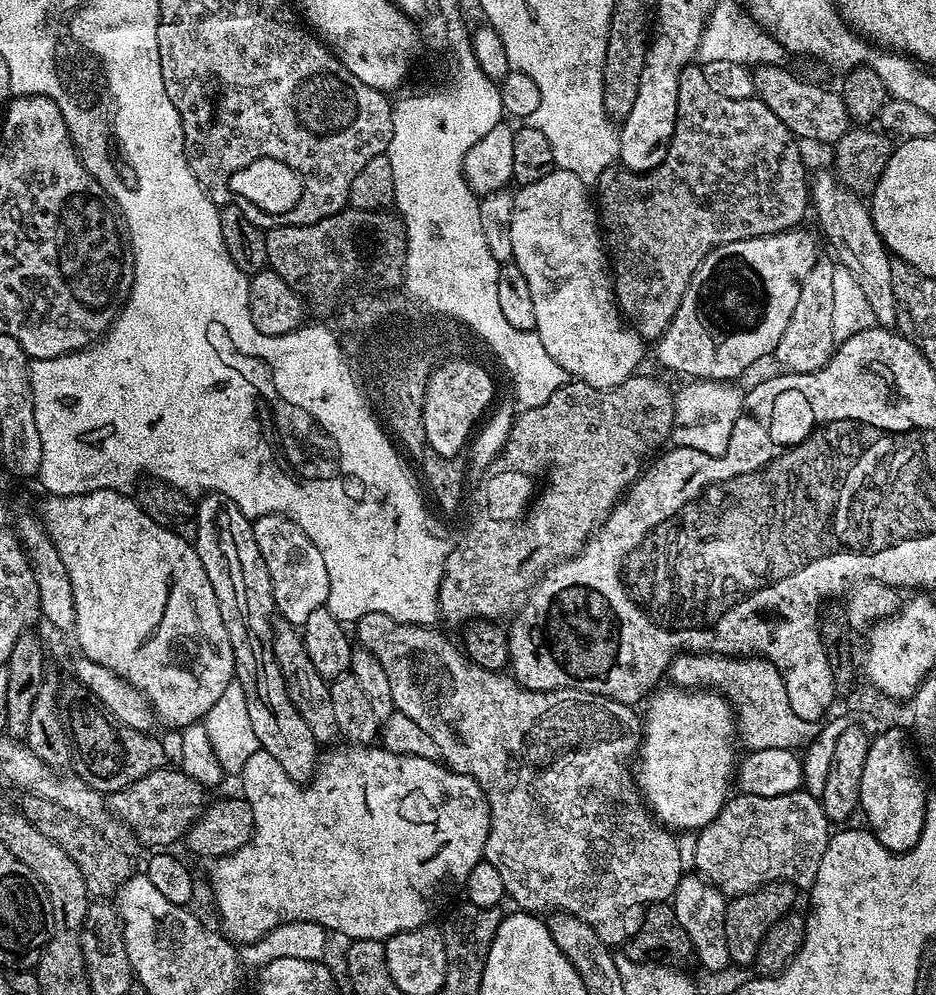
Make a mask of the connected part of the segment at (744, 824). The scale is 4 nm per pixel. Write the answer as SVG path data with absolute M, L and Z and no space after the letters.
M799 790L797 792L778 794L776 797L754 797L743 794L736 794L725 803L724 809L721 810L707 826L699 829L696 840L696 868L695 871L703 876L708 883L723 892L725 897L741 896L747 892L753 892L759 888L765 888L767 884L786 883L795 886L800 890L811 889L813 883L818 878L818 866L822 866L822 856L826 854L826 846L830 839L830 822L824 813L824 807L820 804L817 797L810 795L808 792Z

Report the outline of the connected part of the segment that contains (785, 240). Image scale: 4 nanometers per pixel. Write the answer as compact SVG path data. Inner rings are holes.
M797 226L778 234L755 236L749 240L739 240L718 246L714 250L710 250L710 254L706 254L706 258L698 266L694 278L690 278L690 287L696 288L696 284L708 276L708 270L714 268L720 258L730 256L730 252L756 252L756 268L764 276L766 286L772 294L772 304L770 304L770 312L766 318L766 350L770 350L772 353L775 353L782 334L786 334L786 325L790 323L790 314L794 314L794 305L798 303L798 293L802 291L802 282L806 282L806 274L810 274L810 270L814 270L816 261L822 256L821 241L818 239L817 233L815 231L812 233L810 229L804 227Z

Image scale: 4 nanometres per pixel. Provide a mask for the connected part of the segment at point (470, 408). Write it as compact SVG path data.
M464 364L447 366L436 374L435 379L432 379L431 388L428 389L427 411L425 411L428 429L424 431L425 445L440 455L459 457L465 451L474 429L481 423L480 415L485 411L484 416L493 404L488 377L484 372Z

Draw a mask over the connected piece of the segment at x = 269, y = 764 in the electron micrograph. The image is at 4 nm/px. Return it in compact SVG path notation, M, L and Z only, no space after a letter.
M352 742L349 748L336 748L319 757L316 771L311 781L300 783L288 777L286 770L274 762L274 758L265 755L262 762L264 768L264 784L256 784L246 793L246 799L252 806L255 832L250 842L229 856L221 856L212 868L212 884L216 889L212 896L216 899L216 908L220 911L219 931L237 946L252 946L257 940L263 940L267 932L273 932L280 924L289 924L295 920L309 920L320 925L329 933L341 932L353 940L388 940L394 934L402 934L406 930L420 928L429 919L428 907L432 904L432 895L440 888L443 880L464 882L475 864L484 860L484 847L490 830L490 810L488 798L474 782L474 778L453 772L451 768L426 757L406 756L392 753L383 746L361 746Z

